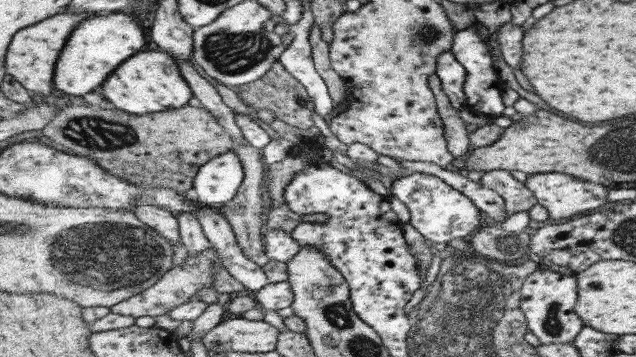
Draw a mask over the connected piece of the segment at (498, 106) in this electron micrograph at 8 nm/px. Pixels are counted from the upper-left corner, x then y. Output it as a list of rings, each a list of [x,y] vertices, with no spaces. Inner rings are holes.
[[[473,23],[472,26],[468,26],[464,30],[457,31],[452,49],[459,62],[467,70],[467,79],[464,87],[468,99],[466,109],[474,113],[486,114],[490,117],[503,116],[503,111],[507,109],[508,103],[503,97],[505,94],[503,83],[499,73],[493,68],[495,67],[495,61],[493,61],[491,52],[489,52],[489,47],[483,41],[483,37],[479,35],[479,29],[475,27],[475,24],[477,23]]]

